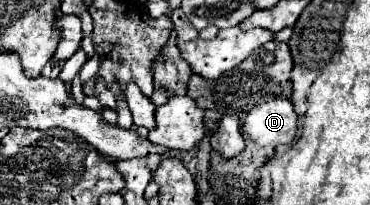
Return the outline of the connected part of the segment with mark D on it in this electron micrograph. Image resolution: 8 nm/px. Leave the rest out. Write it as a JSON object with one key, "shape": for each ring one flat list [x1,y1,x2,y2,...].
{"shape":[[279,96,253,106,245,118,243,132,263,148,291,144,297,134,297,114,293,104]]}

